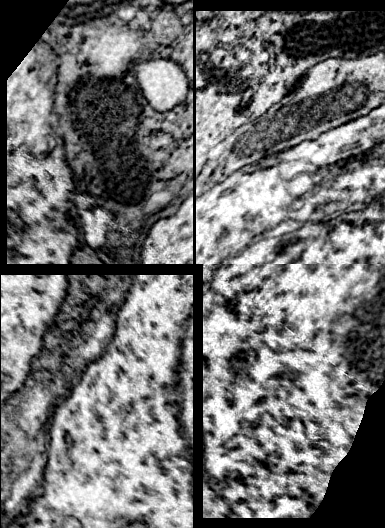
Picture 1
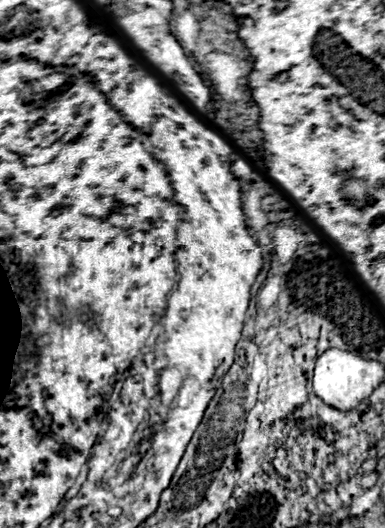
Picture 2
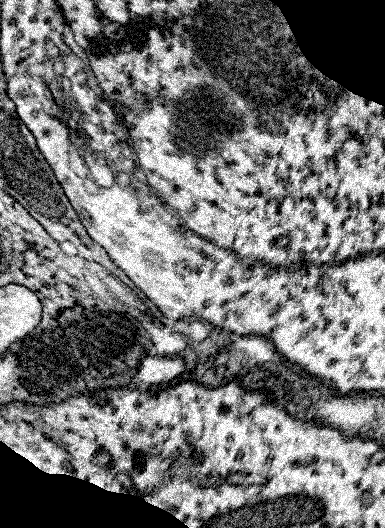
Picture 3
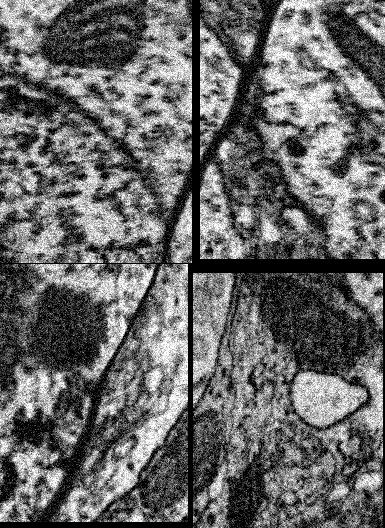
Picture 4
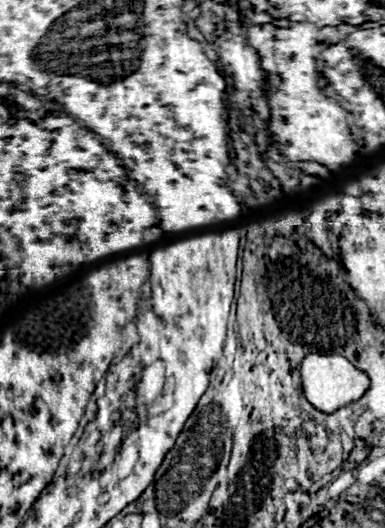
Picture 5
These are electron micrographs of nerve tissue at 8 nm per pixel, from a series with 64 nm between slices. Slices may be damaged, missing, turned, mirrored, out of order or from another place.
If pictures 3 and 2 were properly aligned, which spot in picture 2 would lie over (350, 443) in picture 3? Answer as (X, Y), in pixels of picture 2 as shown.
(249, 54)

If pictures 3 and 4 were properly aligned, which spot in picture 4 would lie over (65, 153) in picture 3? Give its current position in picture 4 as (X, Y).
(150, 420)

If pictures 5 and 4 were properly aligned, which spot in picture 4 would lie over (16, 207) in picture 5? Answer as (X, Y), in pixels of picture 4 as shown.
(15, 199)

